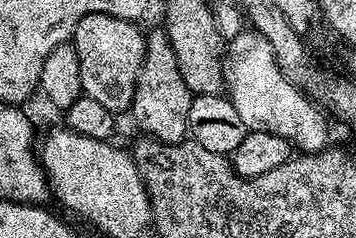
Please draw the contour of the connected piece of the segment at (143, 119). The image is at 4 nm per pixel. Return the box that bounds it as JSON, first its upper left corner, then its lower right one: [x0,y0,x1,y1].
[129,29,193,143]

